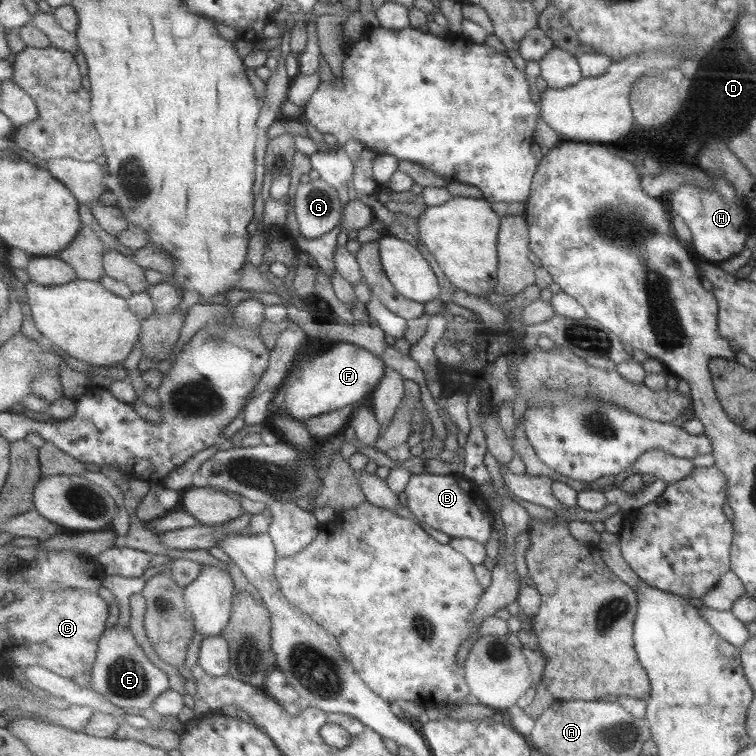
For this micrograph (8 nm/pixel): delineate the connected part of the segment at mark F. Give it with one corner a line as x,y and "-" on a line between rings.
350,342
333,343
329,349
308,362
295,382
283,387
285,390
283,406
295,420
306,423
309,418
356,404
363,396
372,394
383,380
385,369
381,357
371,354
368,350

